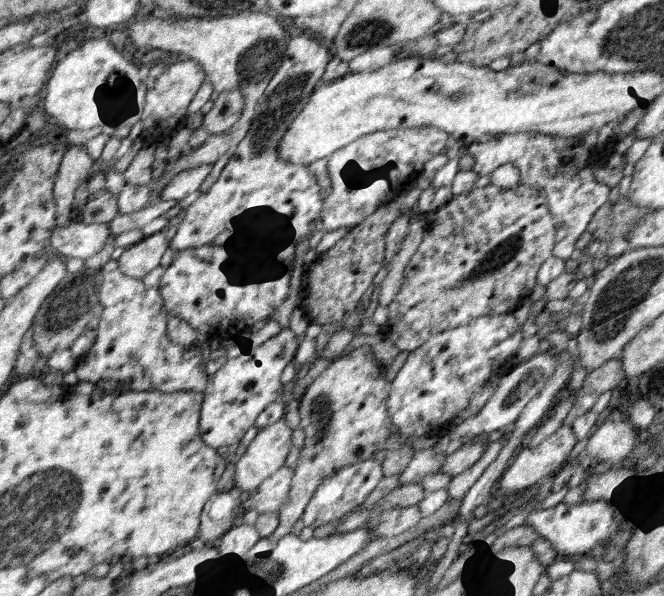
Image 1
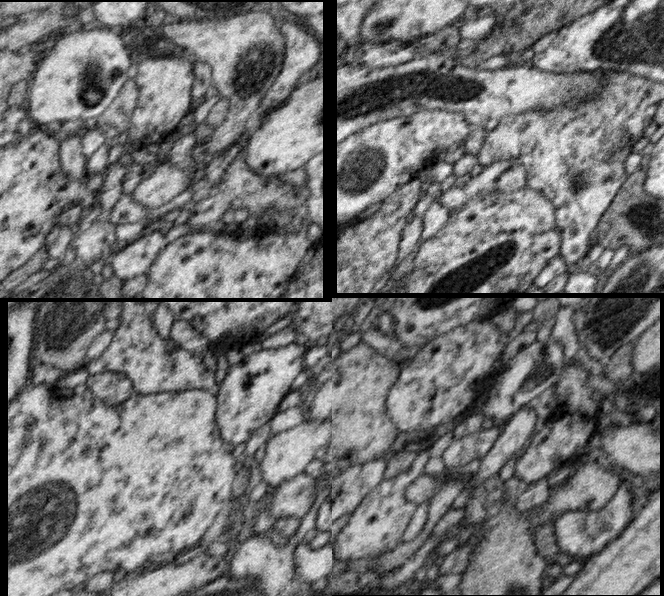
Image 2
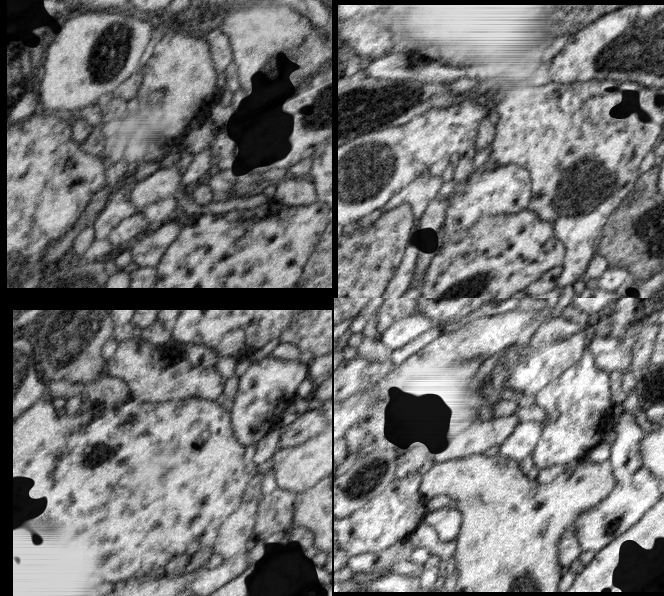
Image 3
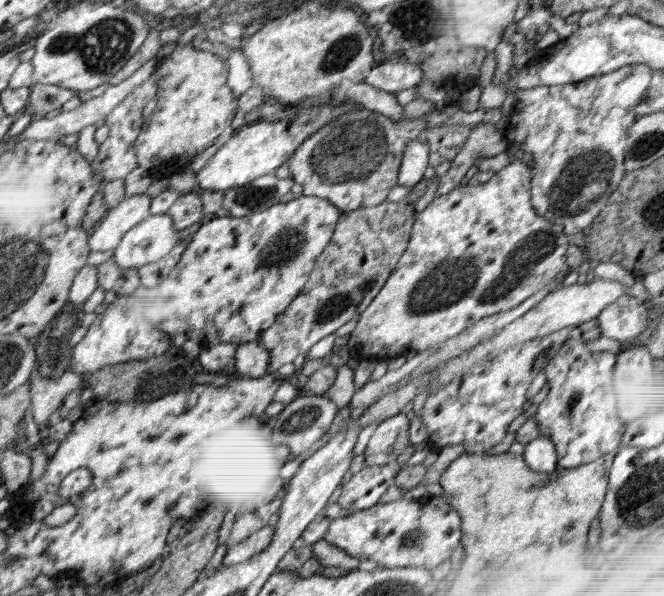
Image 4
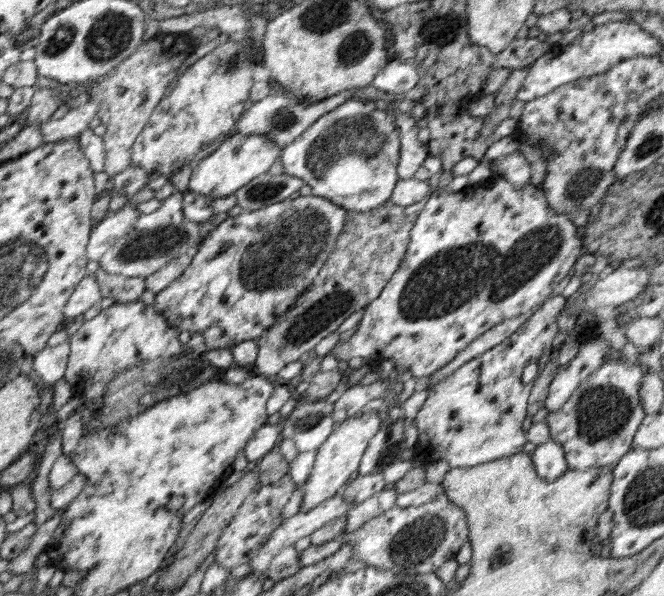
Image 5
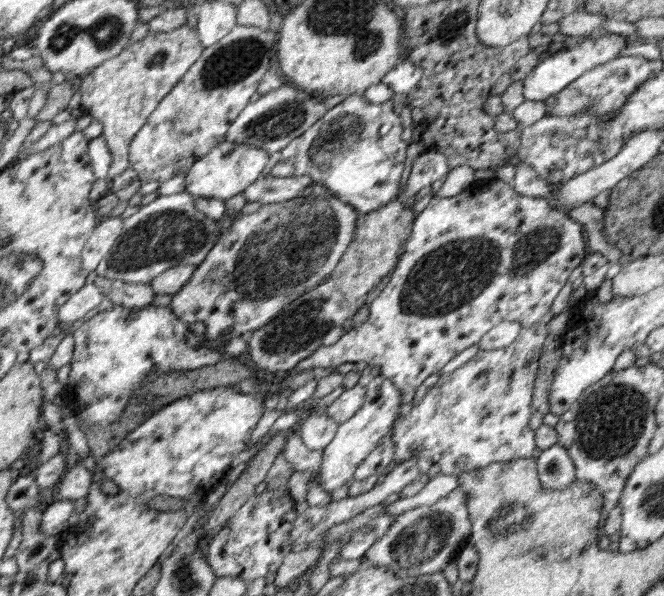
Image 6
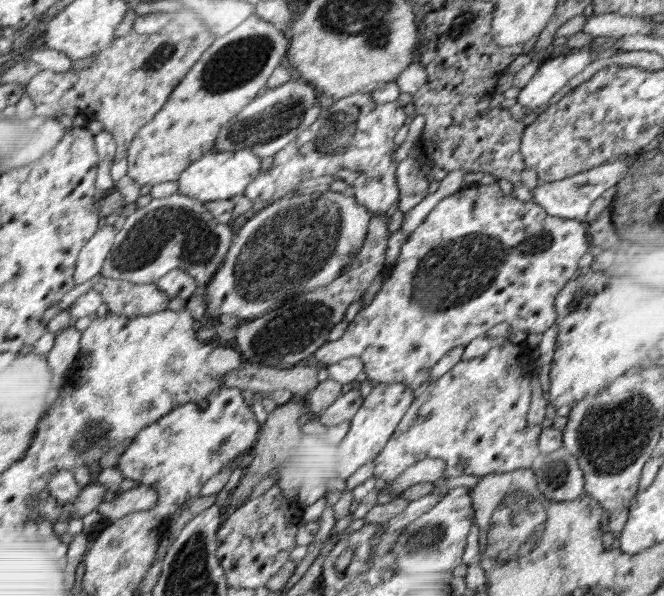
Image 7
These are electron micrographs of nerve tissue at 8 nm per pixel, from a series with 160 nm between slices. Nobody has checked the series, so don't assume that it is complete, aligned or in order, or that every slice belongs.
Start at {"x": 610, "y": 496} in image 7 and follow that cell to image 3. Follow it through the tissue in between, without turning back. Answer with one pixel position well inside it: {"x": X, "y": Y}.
{"x": 567, "y": 434}

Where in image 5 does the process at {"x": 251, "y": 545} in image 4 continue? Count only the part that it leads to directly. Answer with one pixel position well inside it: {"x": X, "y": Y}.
{"x": 304, "y": 525}

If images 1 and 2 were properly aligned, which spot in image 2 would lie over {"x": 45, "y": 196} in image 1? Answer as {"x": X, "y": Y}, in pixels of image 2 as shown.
{"x": 36, "y": 197}

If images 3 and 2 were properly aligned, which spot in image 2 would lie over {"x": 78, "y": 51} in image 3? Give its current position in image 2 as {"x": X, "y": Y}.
{"x": 63, "y": 63}

